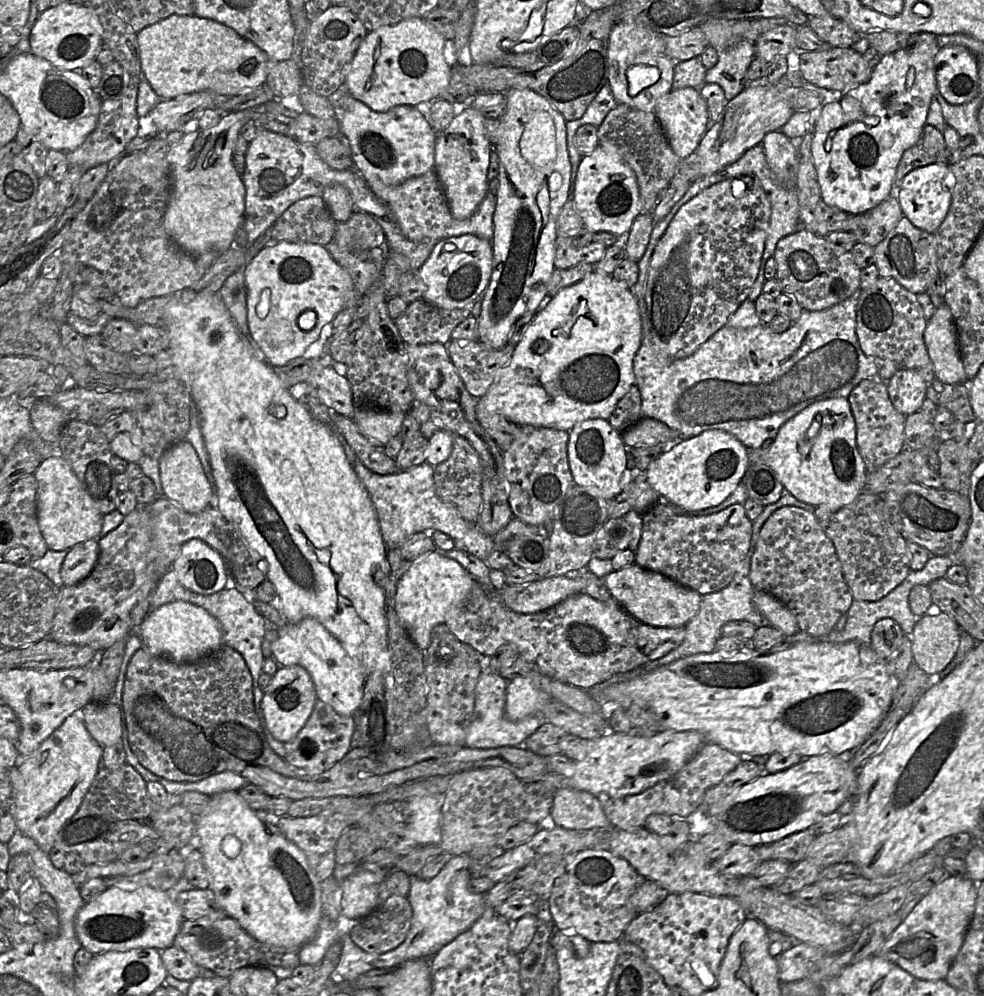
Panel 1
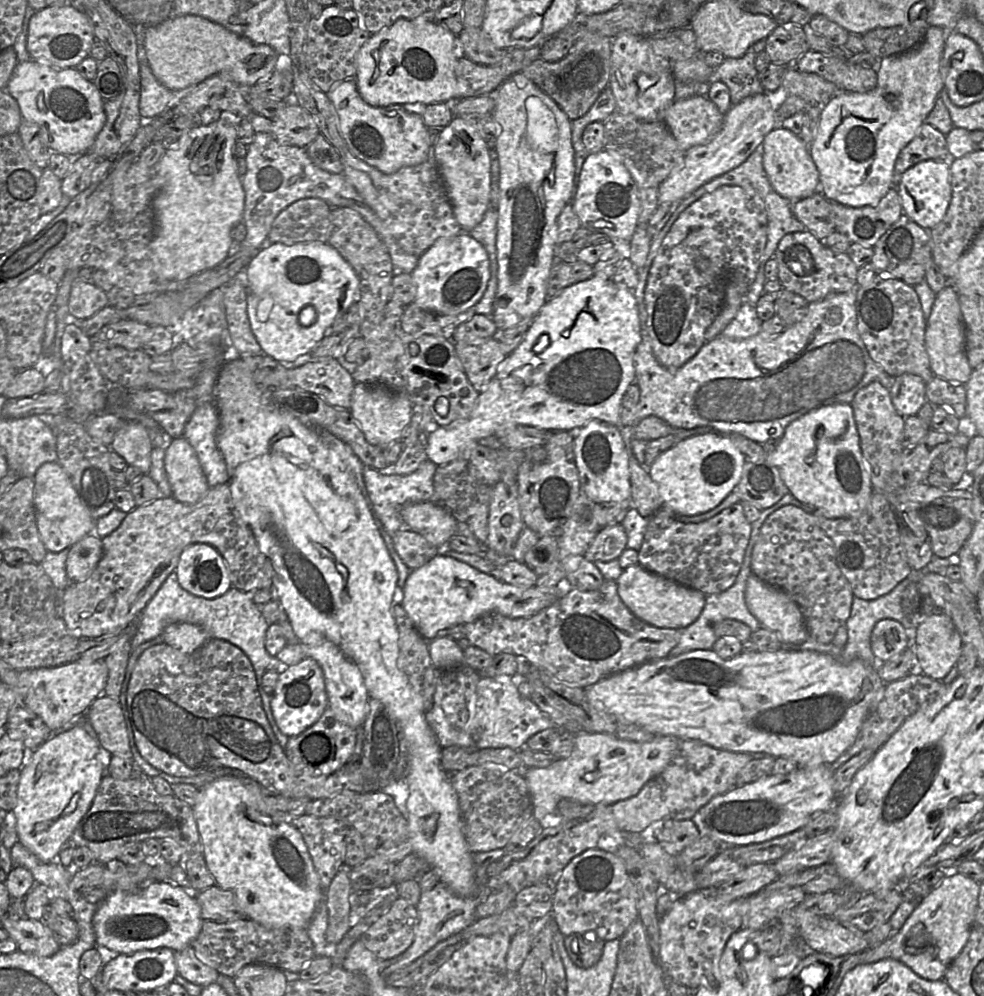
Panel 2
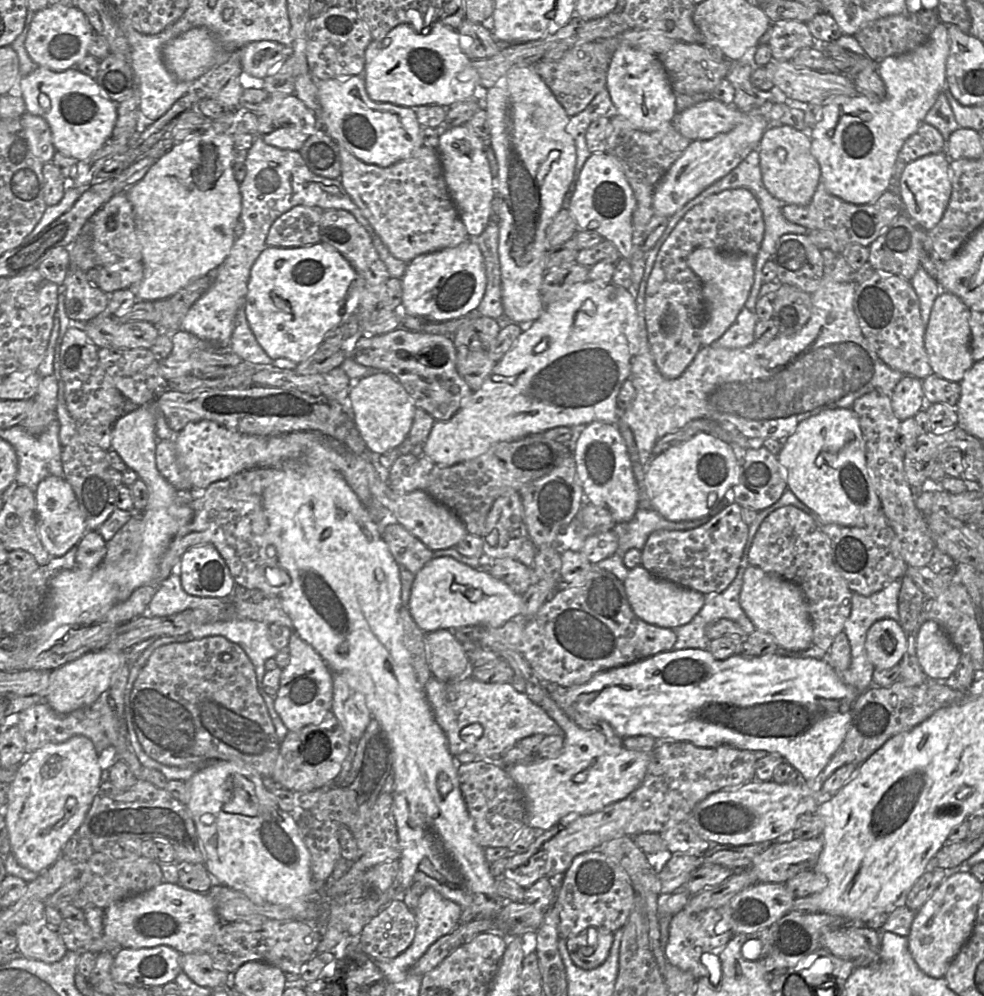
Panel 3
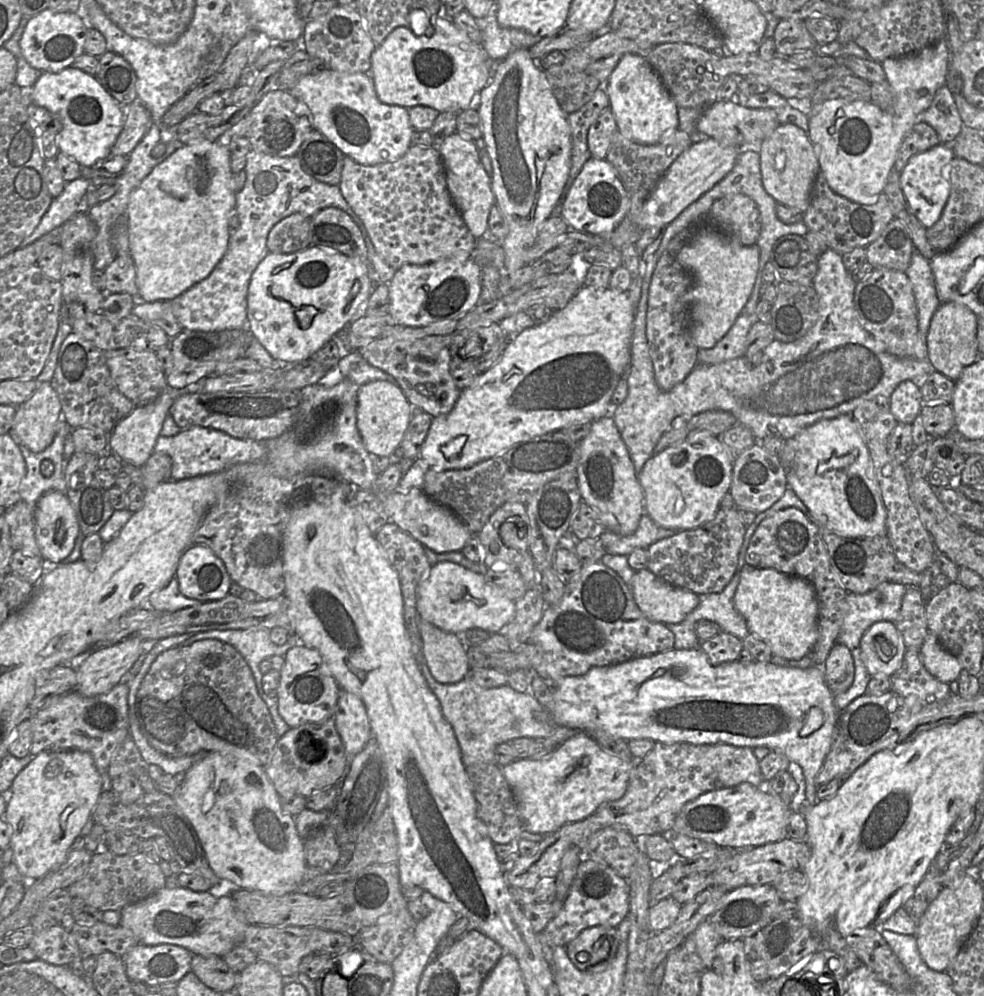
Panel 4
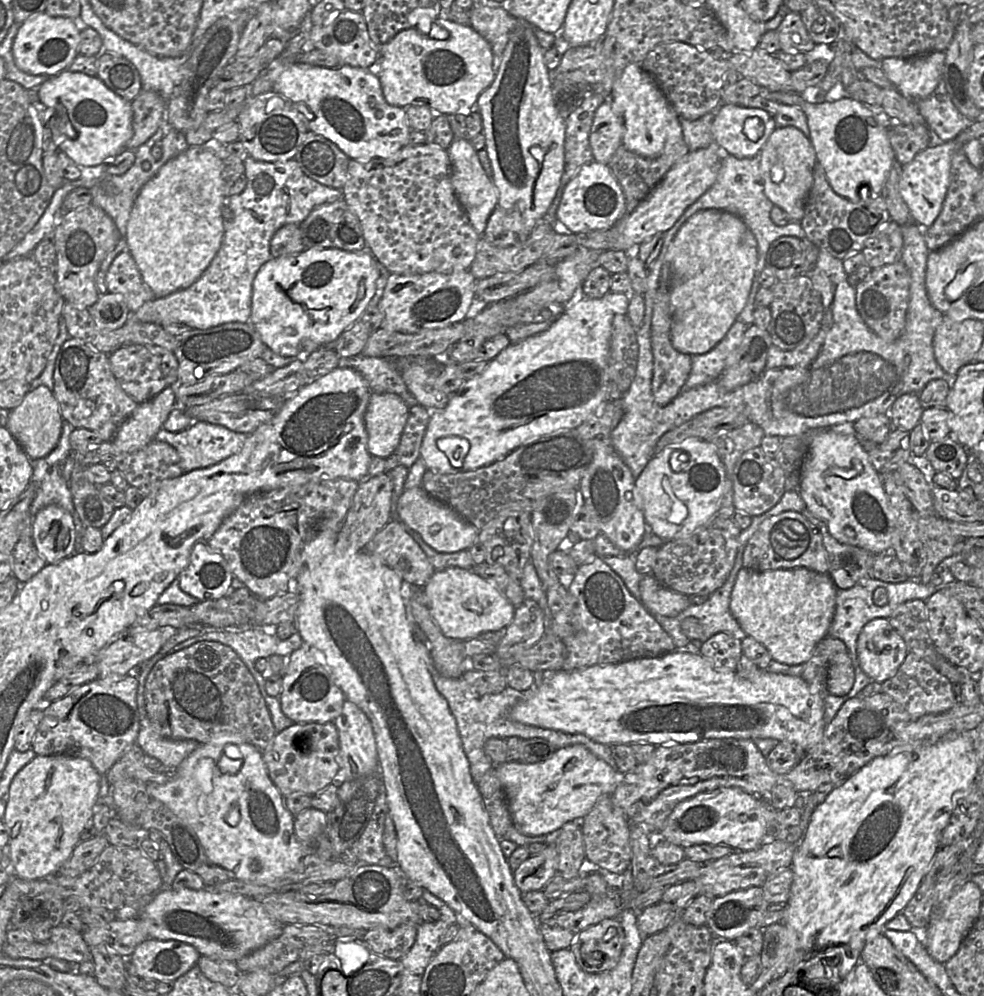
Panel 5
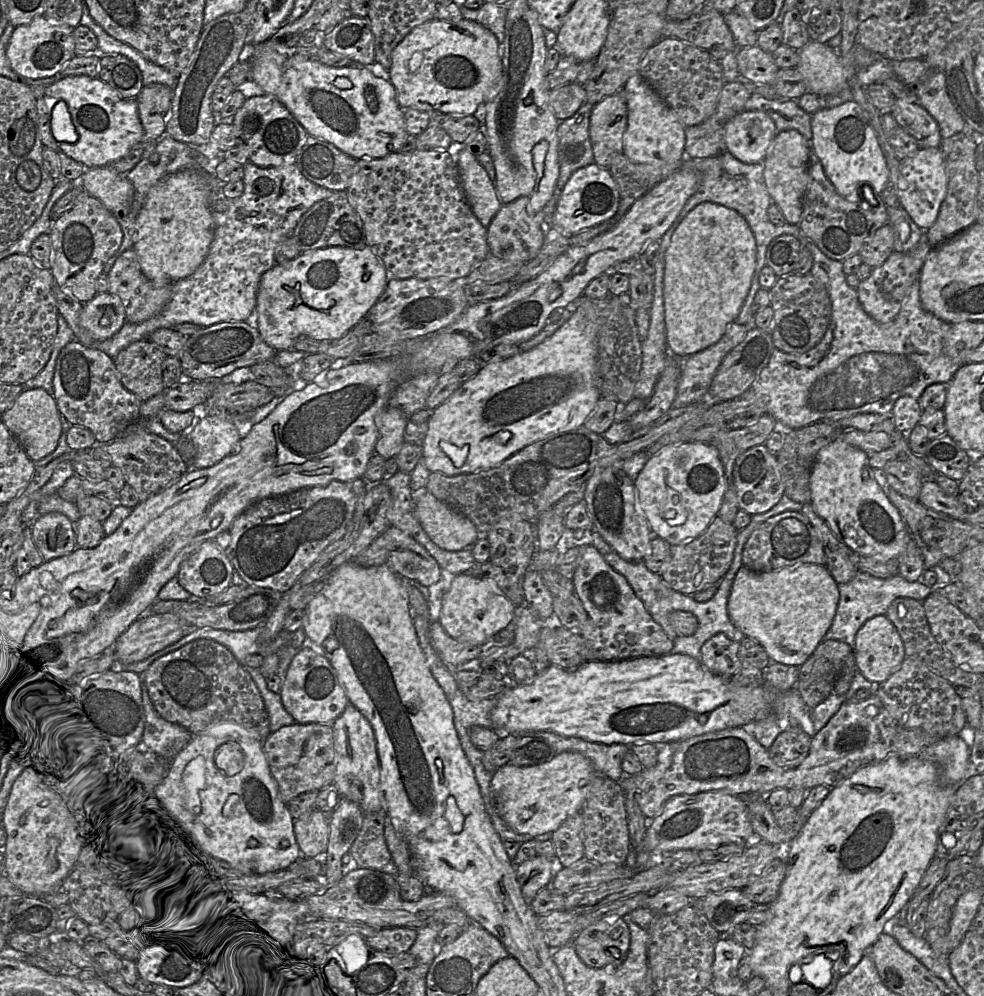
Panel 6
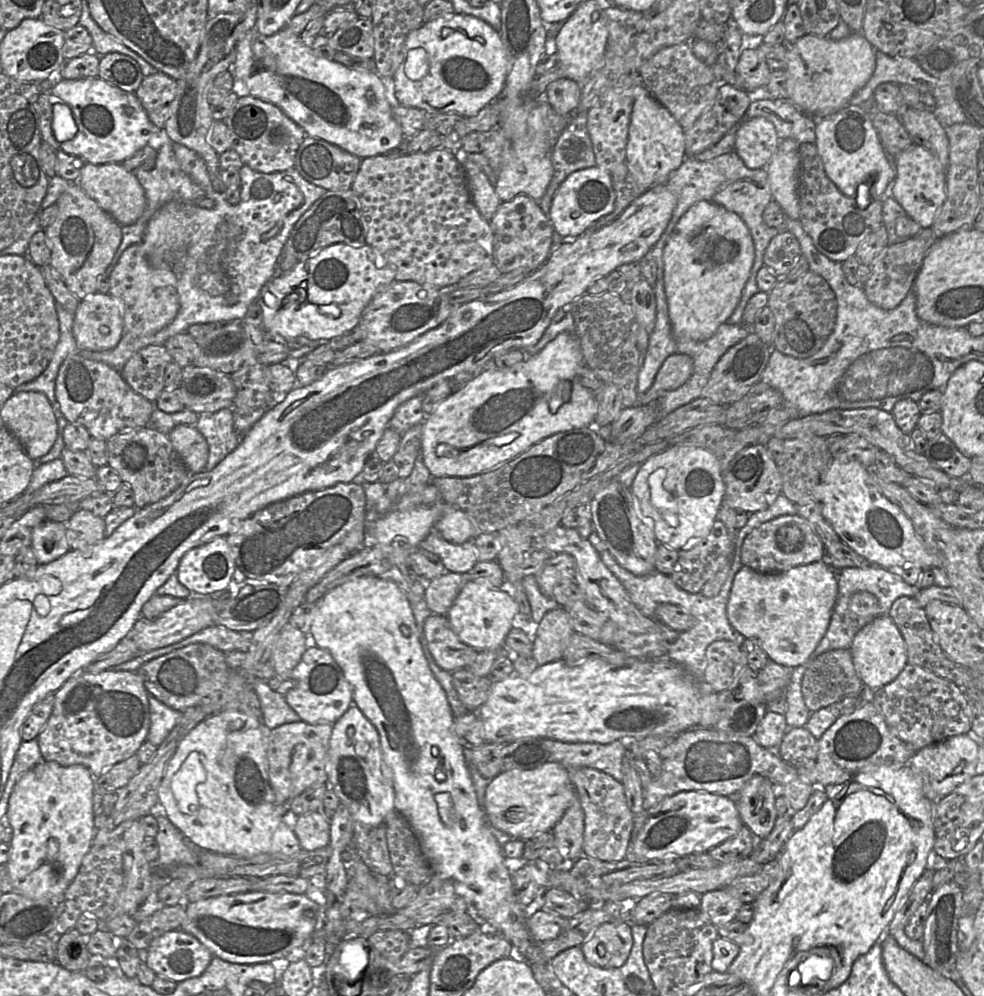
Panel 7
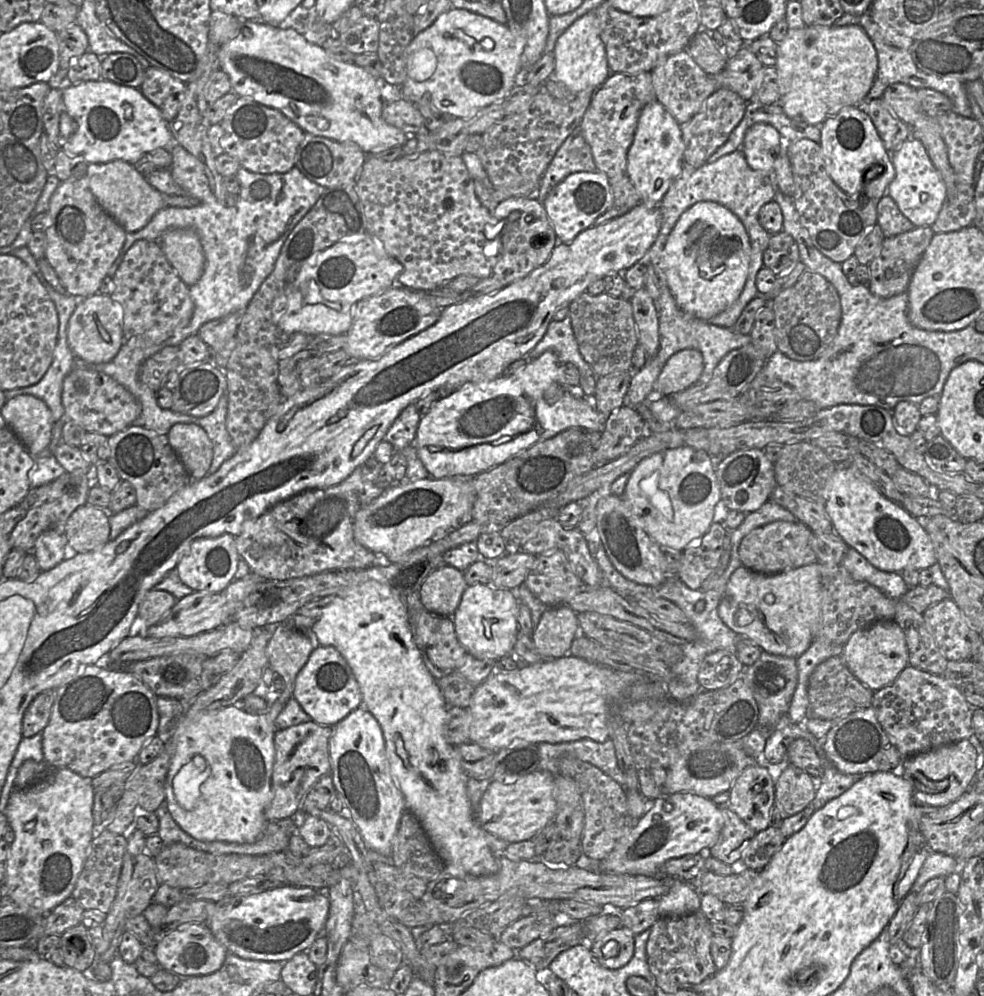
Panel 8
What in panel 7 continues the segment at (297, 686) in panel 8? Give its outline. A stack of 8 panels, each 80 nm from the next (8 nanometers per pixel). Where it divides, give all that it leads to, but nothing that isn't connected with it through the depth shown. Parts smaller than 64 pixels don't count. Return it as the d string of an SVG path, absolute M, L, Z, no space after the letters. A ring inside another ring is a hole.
M317 647L307 648L286 682L285 700L308 724L334 724L352 704L352 690L332 655Z

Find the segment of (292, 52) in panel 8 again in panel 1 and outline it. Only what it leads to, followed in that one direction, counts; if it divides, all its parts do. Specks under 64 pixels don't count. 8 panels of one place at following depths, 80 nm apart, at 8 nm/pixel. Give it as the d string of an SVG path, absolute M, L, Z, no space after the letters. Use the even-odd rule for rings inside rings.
M344 85L327 98L340 122L341 135L349 141L353 168L359 173L372 173L385 185L396 186L434 169L437 137L415 106L400 105L387 112L376 112L356 100Z

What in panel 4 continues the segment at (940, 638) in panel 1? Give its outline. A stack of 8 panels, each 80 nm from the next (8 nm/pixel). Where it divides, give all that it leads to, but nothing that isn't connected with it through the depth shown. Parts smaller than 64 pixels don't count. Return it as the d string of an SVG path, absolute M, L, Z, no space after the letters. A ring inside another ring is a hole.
M932 633L926 634L919 654L924 667L939 681L949 683L958 679L962 670L959 661L940 645Z

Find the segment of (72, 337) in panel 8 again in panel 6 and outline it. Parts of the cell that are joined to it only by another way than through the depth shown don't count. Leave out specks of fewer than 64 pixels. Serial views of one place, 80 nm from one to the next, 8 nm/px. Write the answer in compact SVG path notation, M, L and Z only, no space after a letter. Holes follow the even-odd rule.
M109 292L97 293L92 300L82 304L81 327L91 340L109 339L127 322L121 299Z

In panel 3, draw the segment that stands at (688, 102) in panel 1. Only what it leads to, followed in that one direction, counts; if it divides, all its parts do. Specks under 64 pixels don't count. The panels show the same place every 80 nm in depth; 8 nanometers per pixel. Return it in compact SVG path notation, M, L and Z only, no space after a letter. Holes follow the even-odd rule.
M711 98L676 113L672 125L691 141L709 140L731 131L742 121L743 113L733 105Z

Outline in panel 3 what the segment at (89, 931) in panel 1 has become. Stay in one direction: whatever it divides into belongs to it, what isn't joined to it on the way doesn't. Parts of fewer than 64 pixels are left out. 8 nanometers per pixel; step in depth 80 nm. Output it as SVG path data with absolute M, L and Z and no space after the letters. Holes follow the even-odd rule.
M162 881L153 888L113 902L104 909L102 933L121 948L167 945L181 954L206 952L214 927L220 923L213 900L207 893L188 890L178 883Z

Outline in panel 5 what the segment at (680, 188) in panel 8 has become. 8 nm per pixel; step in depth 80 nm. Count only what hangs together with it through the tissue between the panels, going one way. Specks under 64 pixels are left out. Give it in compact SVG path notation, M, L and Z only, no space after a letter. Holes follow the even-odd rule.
M722 152L721 167L715 183L692 205L690 205L677 222L664 233L662 247L665 247L665 250L668 250L667 248L672 243L680 227L693 214L700 210L712 208L735 214L745 222L755 236L758 244L758 261L751 290L747 302L737 318L747 325L751 325L754 322L755 297L760 288L760 274L766 266L766 255L770 245L783 236L795 236L801 240L806 237L806 233L800 222L792 221L785 226L776 225L770 217L770 212L773 206L774 204L764 193L764 186L760 173L760 153L756 157L739 159L729 153Z

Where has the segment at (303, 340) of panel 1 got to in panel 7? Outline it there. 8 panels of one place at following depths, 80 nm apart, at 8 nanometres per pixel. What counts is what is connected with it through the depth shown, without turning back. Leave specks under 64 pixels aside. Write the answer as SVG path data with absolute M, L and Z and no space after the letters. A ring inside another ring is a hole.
M344 243L332 244L306 260L297 262L291 270L276 273L265 283L261 290L264 329L269 337L281 338L283 341L297 336L305 336L311 340L340 337L359 324L364 309L376 293L394 280L395 270L368 244L362 247Z

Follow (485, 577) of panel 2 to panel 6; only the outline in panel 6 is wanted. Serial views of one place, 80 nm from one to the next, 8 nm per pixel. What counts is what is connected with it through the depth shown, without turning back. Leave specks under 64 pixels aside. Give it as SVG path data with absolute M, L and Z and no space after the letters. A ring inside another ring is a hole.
M461 573L451 577L437 620L450 637L482 646L491 636L513 622L515 608L512 601L490 581Z

